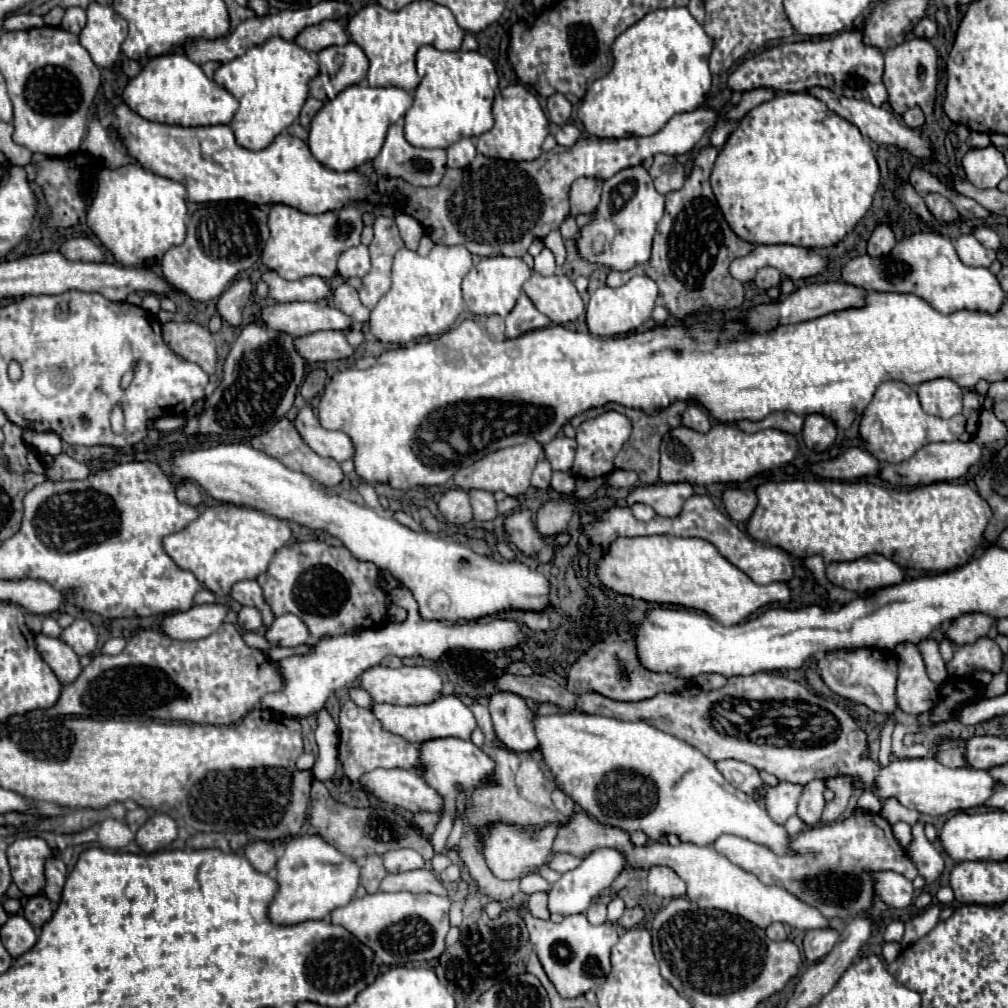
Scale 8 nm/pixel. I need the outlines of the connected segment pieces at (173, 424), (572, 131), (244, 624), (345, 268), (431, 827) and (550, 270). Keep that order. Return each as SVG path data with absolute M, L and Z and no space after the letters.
M172 414L160 417L154 421L154 427L159 431L171 432L183 425L185 416L182 416L184 415Z
M563 125L563 127L559 127L557 133L555 133L557 143L563 145L563 147L575 145L575 141L577 141L579 137L581 137L581 131L579 131L575 125Z
M241 607L237 623L243 631L259 631L261 629L261 613L255 607Z
M365 245L351 247L339 255L337 261L337 271L343 279L349 277L363 277L369 271L369 251Z
M417 813L415 815L415 827L425 837L429 837L435 831L437 823L439 823L439 815L435 815L435 813Z
M543 247L543 251L535 257L533 271L543 275L543 277L549 277L549 275L555 273L555 257L553 257L553 253L547 247Z

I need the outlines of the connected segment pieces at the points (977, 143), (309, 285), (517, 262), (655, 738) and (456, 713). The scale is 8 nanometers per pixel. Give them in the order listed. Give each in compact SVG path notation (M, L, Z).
M973 131L971 135L969 135L969 139L967 139L967 145L971 147L971 149L975 149L975 147L987 147L991 141L989 141L989 135L987 133L979 133L979 131Z
M265 271L261 279L269 285L269 297L277 303L321 301L331 293L331 289L321 277L303 277L297 281L287 281L275 271Z
M485 257L481 259L463 279L463 299L471 313L475 315L501 315L505 317L517 303L523 283L531 277L531 269L523 259L517 257Z
M561 711L561 713L553 713L553 715L535 715L533 717L533 729L535 729L535 735L537 735L537 741L539 741L539 749L543 753L543 761L547 763L547 767L551 769L551 773L555 775L555 783L557 787L569 795L577 805L581 805L581 809L591 815L593 819L597 819L599 823L603 825L611 825L611 827L617 827L617 829L623 829L627 833L633 833L633 831L643 831L647 833L647 837L651 841L659 841L667 835L677 835L683 843L695 843L695 845L713 845L721 835L739 835L739 837L745 837L753 843L761 843L769 849L773 849L775 853L785 853L787 847L789 847L789 841L791 837L787 837L787 831L785 827L777 825L771 821L771 817L767 815L767 811L753 799L749 797L747 793L735 789L715 767L713 761L709 761L703 753L699 753L699 749L695 749L693 745L687 745L683 739L671 735L671 733L663 733L661 729L655 729L651 725L647 725L645 721L619 721L619 719L609 719L609 717L599 717L599 715L589 715L589 713L581 713L581 711Z
M441 695L431 705L417 705L417 707L397 707L397 705L381 705L373 703L373 715L381 721L383 729L403 737L407 743L421 745L431 739L439 737L457 737L457 739L471 739L473 731L473 715L469 707L465 707L455 695Z

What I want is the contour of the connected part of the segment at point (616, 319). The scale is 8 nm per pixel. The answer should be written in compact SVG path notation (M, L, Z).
M635 275L625 285L611 289L611 287L599 287L587 305L587 327L593 335L601 337L613 337L619 333L629 333L643 325L655 307L655 301L659 297L659 287L651 277Z

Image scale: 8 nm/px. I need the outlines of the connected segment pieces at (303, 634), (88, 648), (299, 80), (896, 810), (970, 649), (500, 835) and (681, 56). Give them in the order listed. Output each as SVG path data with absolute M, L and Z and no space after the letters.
M287 613L287 615L281 615L273 621L273 625L265 631L265 637L281 647L295 647L295 645L307 643L311 633L301 617Z
M75 619L63 629L61 639L67 641L77 655L91 655L97 647L97 631L87 619Z
M271 37L263 45L251 47L245 55L223 63L215 71L213 79L239 101L239 109L231 121L237 143L251 151L265 149L281 131L297 121L299 111L309 95L307 83L317 73L317 61L297 43L281 37Z
M893 798L887 799L887 801L883 803L880 815L885 820L889 821L890 825L902 821L913 826L921 817L921 814L918 811L913 811L903 807L897 799Z
M981 637L971 645L957 647L947 669L951 677L963 677L977 669L989 671L995 675L1003 669L1003 653L993 639Z
M565 821L557 823L547 823L545 827L537 831L527 831L521 825L511 825L511 823L489 823L485 827L479 827L479 849L487 861L487 867L495 877L503 881L513 881L513 879L523 879L531 873L539 873L543 865L549 865L549 859L555 855L553 853L553 843L555 837L559 835L559 829L565 825Z
M669 7L647 13L641 21L623 31L611 45L613 67L611 71L597 79L581 101L577 111L585 131L599 139L623 139L623 137L649 137L655 135L667 121L679 113L695 111L705 93L711 87L711 71L709 71L709 53L711 39L703 31L703 27L691 17L687 7Z

